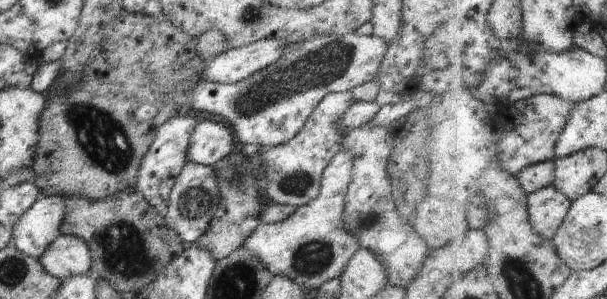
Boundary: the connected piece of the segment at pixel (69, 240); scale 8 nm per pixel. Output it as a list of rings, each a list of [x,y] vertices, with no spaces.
[[[60,235],[39,258],[52,276],[61,280],[68,276],[88,275],[92,262],[89,246],[75,236]]]

